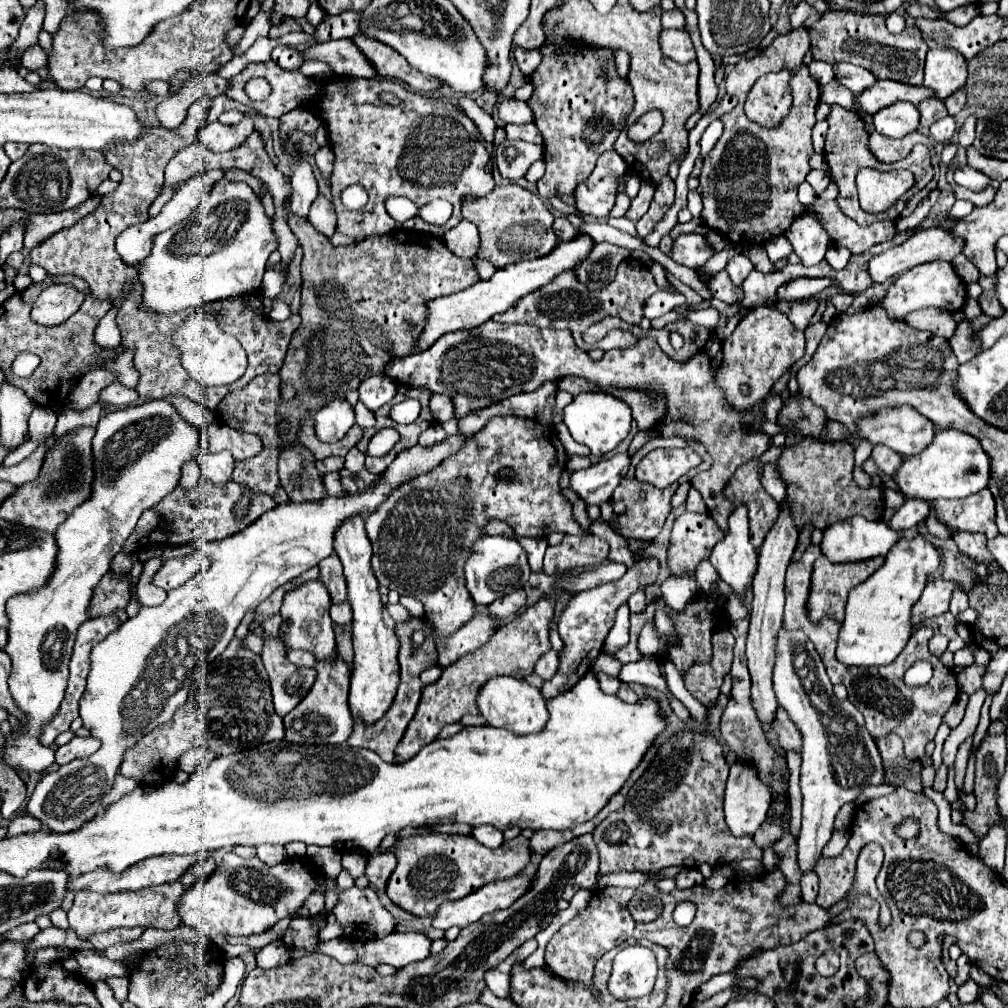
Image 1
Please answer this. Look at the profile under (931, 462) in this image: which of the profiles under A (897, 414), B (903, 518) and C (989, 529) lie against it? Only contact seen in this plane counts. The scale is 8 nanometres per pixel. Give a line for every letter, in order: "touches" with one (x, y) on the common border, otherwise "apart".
A: touches (926, 447)
B: touches (917, 498)
C: touches (961, 497)

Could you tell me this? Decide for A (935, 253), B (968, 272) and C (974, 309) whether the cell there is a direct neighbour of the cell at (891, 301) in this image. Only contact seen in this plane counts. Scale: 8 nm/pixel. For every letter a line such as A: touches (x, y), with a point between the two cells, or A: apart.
A: touches (924, 263)
B: touches (958, 273)
C: touches (964, 303)

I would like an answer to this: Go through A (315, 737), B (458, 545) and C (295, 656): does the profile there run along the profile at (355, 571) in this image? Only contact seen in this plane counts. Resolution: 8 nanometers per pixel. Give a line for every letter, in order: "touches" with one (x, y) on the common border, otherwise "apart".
A: touches (348, 695)
B: touches (372, 551)
C: apart

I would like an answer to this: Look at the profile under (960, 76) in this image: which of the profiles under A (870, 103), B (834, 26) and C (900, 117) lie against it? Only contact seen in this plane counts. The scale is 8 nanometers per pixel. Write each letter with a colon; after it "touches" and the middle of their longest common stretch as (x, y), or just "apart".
A: touches (930, 87)
B: touches (924, 65)
C: apart

